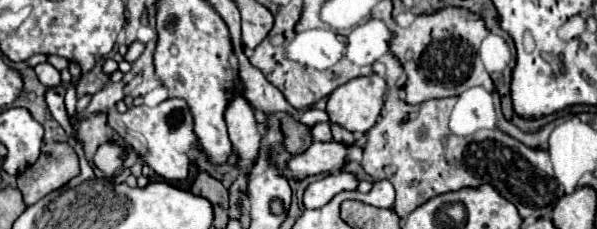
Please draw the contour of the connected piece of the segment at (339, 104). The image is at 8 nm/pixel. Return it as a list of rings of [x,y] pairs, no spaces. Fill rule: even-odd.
[[[370,74],[370,76],[360,76],[360,78],[354,78],[342,86],[338,86],[330,96],[328,96],[328,102],[326,102],[326,114],[328,114],[328,122],[330,124],[340,124],[342,128],[350,130],[350,132],[368,132],[376,118],[380,116],[380,110],[384,106],[384,96],[386,92],[386,82],[382,76],[378,74]]]

